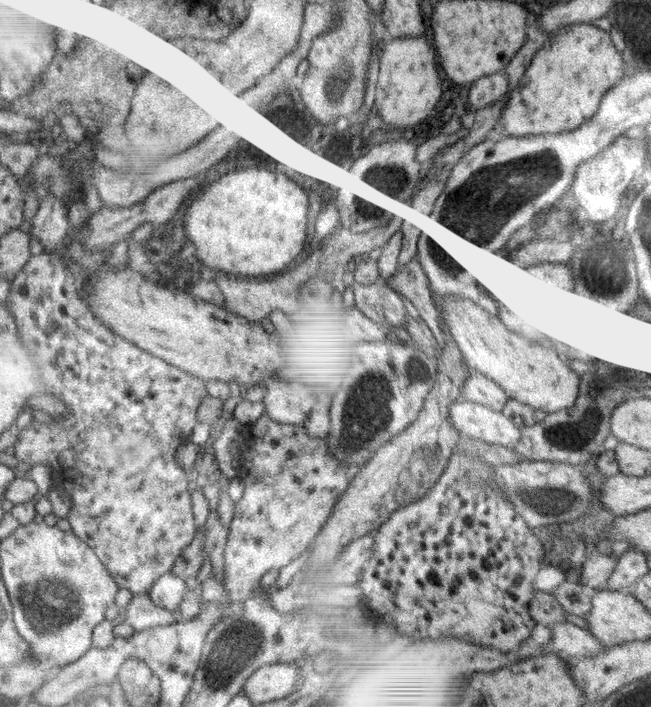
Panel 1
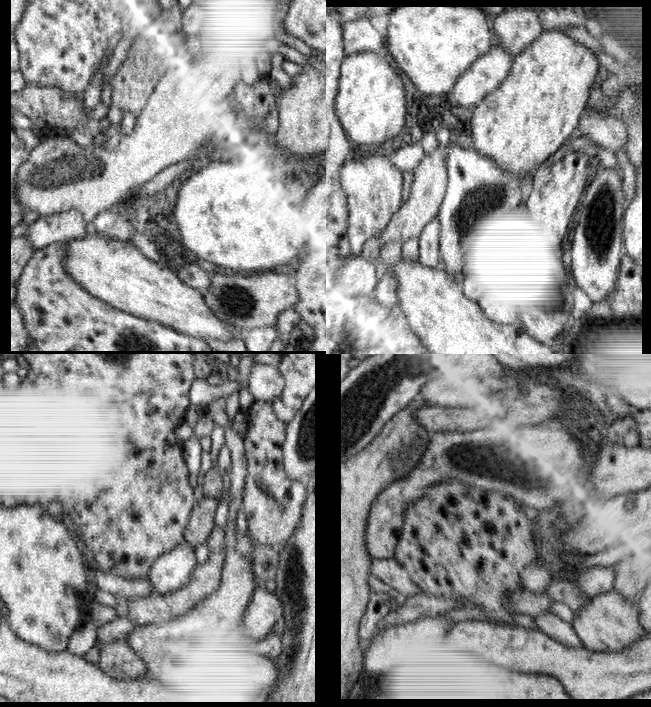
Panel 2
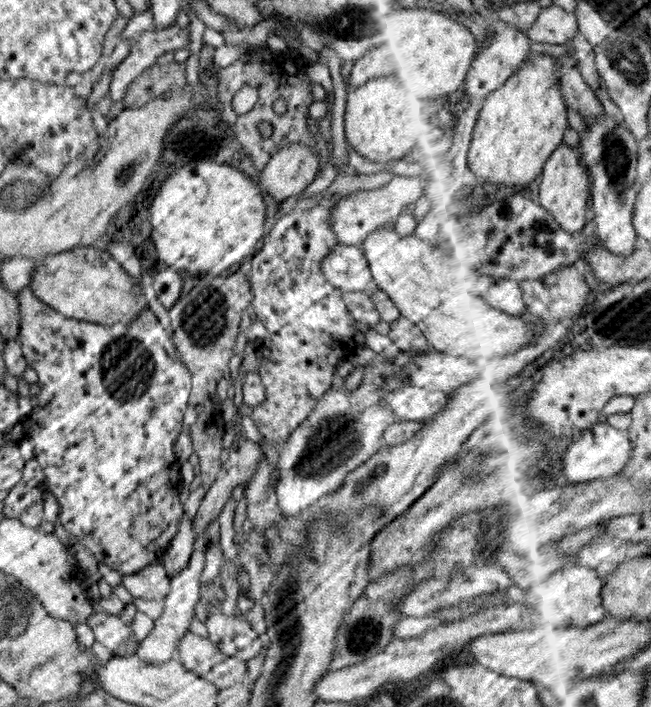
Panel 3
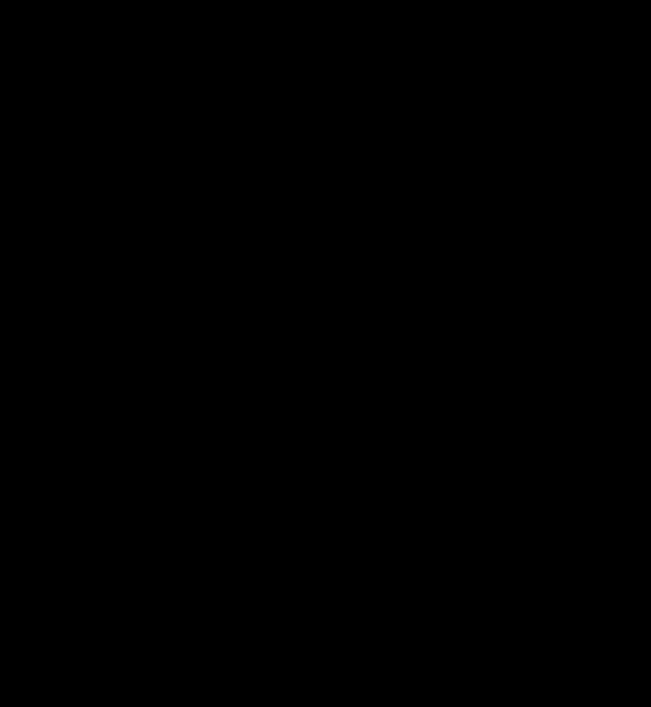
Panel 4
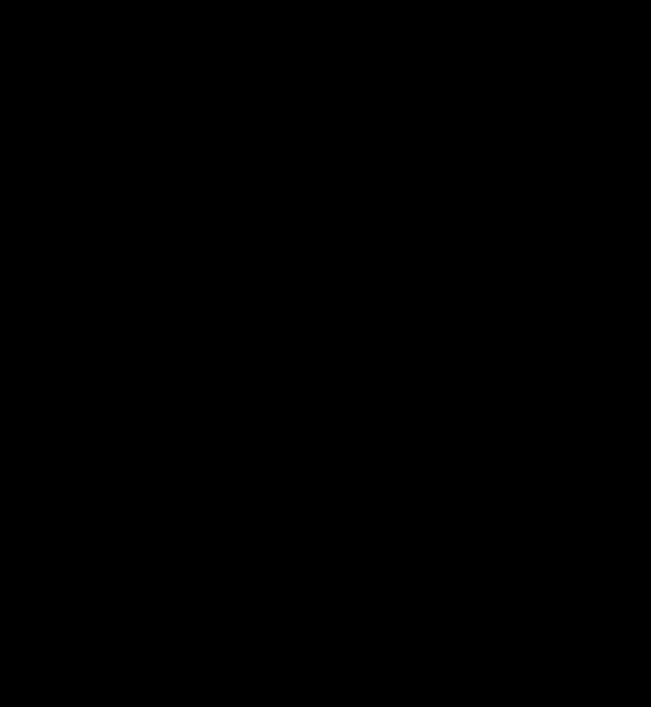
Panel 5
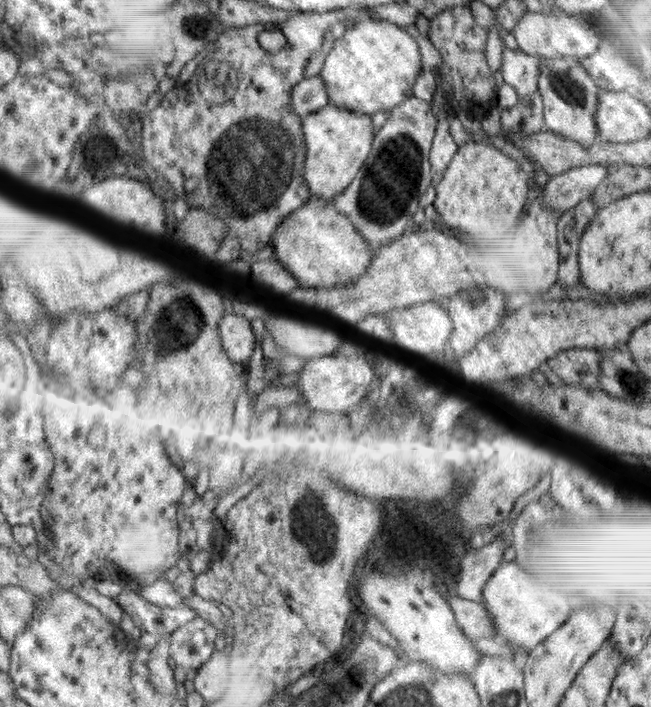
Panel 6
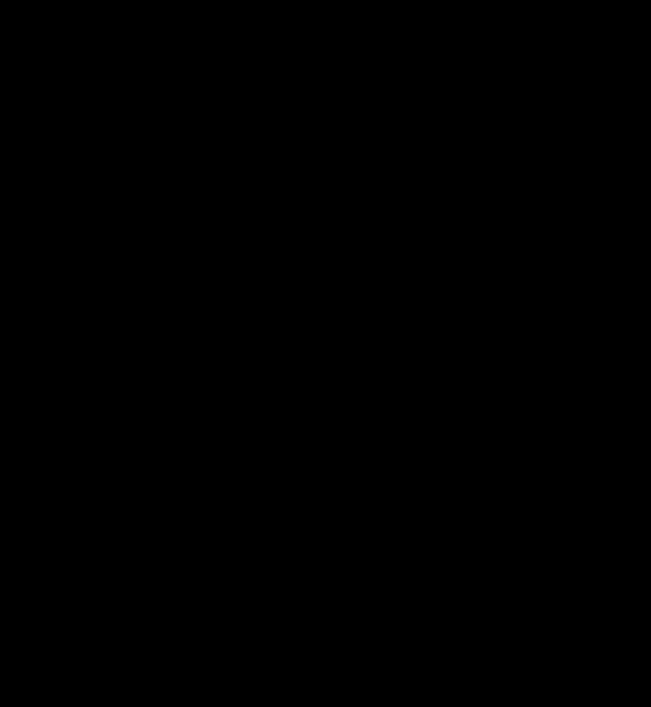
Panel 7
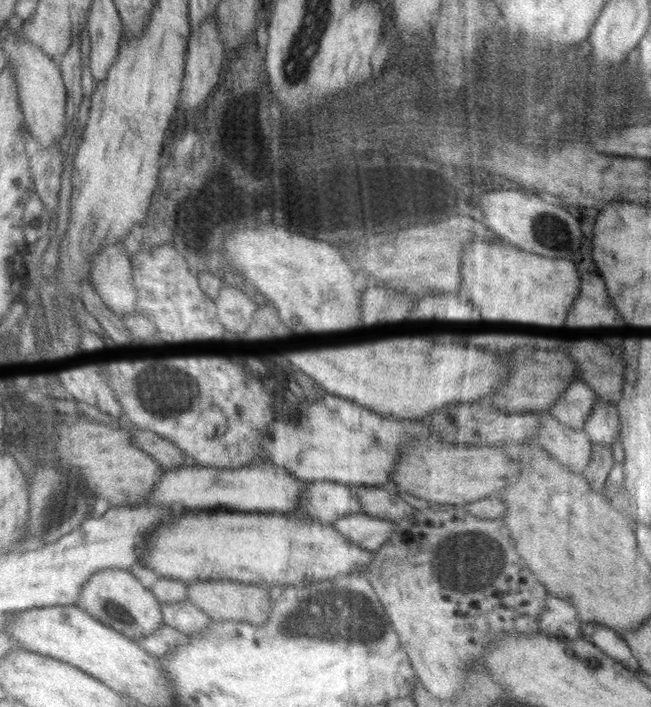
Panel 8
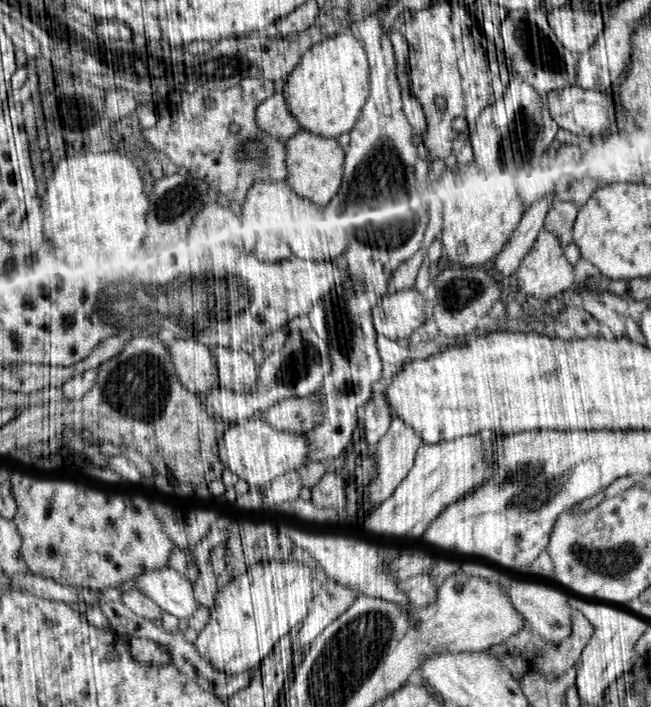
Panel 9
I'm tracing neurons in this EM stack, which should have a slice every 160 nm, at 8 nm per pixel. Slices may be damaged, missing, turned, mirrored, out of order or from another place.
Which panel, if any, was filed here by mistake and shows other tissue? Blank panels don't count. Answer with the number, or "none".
8

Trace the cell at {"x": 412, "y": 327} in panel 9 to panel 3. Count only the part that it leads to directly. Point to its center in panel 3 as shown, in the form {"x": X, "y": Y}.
{"x": 430, "y": 290}

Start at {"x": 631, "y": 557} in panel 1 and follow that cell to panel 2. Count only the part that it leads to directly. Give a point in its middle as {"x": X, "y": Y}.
{"x": 633, "y": 575}

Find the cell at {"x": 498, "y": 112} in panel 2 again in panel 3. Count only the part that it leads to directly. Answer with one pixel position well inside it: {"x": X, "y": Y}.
{"x": 523, "y": 122}

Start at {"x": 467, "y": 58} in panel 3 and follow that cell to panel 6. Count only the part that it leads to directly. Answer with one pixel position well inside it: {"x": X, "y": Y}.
{"x": 372, "y": 67}

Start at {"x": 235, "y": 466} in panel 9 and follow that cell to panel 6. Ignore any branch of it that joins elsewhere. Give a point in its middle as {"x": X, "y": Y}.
{"x": 335, "y": 383}

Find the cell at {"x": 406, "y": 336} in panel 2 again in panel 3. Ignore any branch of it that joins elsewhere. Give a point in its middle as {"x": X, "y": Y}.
{"x": 406, "y": 335}

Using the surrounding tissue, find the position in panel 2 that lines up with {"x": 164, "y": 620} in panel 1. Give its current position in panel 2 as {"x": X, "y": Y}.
{"x": 162, "y": 623}

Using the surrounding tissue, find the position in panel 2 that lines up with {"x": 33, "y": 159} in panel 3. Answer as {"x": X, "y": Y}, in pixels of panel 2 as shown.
{"x": 50, "y": 143}

